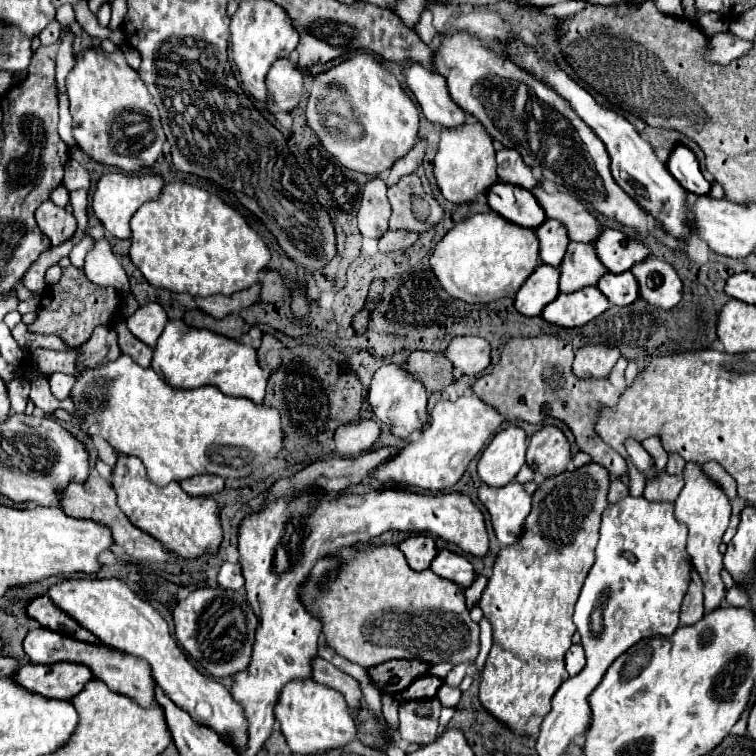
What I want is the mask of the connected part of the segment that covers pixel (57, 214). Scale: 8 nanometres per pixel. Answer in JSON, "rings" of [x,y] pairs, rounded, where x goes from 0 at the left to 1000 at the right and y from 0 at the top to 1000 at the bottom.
{"rings":[[[61,265],[50,272],[48,294],[71,325],[77,325],[77,323],[87,320],[90,315],[95,315],[95,310],[101,304],[98,286],[90,283],[85,275],[77,275],[74,270],[69,270],[69,265]]]}

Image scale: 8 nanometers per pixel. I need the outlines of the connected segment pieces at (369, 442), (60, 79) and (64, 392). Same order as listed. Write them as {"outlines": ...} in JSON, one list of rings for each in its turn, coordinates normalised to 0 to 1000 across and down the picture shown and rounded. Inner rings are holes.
{"outlines":[[[[476,556],[455,561],[442,571],[444,598],[452,606],[484,601],[503,577],[503,563],[495,556]]],[[[82,45],[82,61],[79,61],[79,66],[77,66],[77,90],[74,90],[77,122],[82,122],[82,119],[85,119],[85,106],[87,106],[90,95],[98,90],[95,50],[98,50],[98,48],[85,48],[85,45]]],[[[71,495],[66,497],[66,513],[69,513],[69,521],[77,526],[77,529],[85,529],[93,524],[95,513],[101,508],[101,497],[95,495]]]]}

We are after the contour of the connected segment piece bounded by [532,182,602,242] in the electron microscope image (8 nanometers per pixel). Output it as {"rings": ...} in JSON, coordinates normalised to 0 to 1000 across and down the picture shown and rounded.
{"rings":[[[717,241],[712,246],[706,246],[704,257],[709,259],[712,270],[720,275],[725,288],[733,288],[749,299],[754,317],[786,320],[791,315],[791,307],[796,304],[796,299],[775,278],[775,272],[767,265],[757,262],[754,257],[743,257],[743,254],[728,257],[728,254],[722,254]]]}

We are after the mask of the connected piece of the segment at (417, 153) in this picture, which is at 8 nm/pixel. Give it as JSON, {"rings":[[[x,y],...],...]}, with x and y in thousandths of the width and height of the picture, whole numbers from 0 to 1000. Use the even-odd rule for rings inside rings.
{"rings":[[[553,185],[550,193],[516,222],[516,233],[511,235],[511,243],[516,246],[516,243],[526,241],[529,233],[550,228],[550,225],[558,220],[558,206],[561,206],[561,201],[563,201],[563,185]]]}

